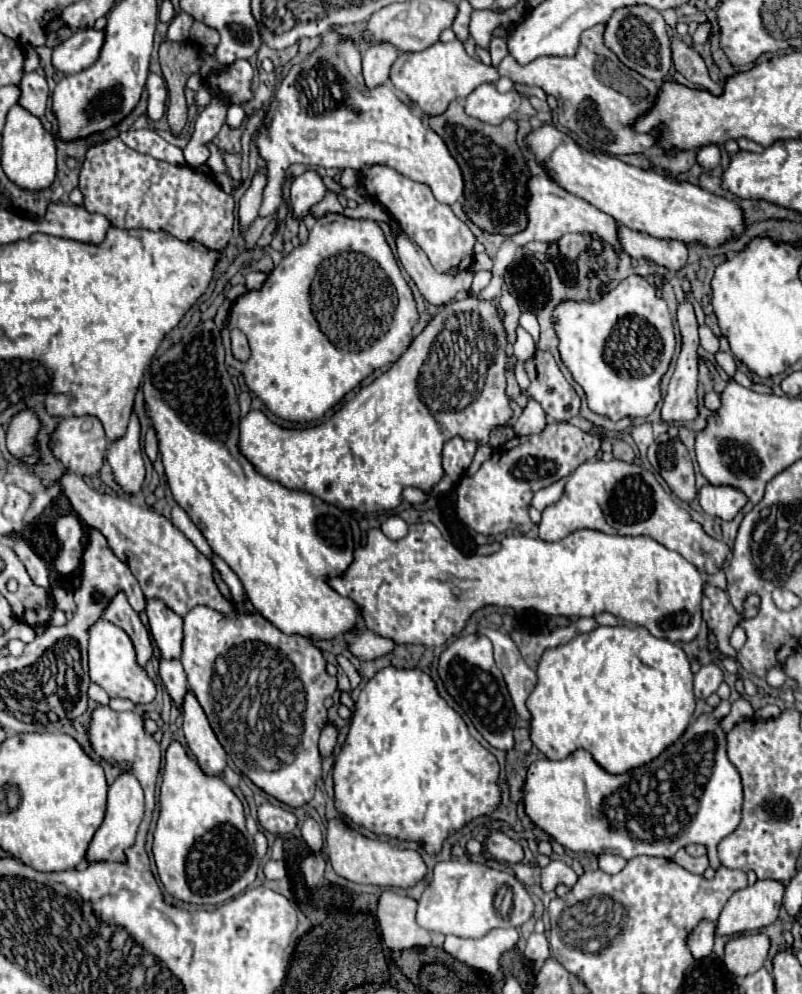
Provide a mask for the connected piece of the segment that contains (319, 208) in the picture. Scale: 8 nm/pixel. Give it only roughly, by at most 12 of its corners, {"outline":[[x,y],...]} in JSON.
{"outline":[[328,191],[312,213],[342,213],[338,193]]}

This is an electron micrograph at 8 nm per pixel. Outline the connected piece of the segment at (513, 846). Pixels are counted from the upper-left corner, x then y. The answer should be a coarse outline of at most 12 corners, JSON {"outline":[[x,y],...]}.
{"outline":[[494,831],[486,849],[498,863],[522,861],[520,843]]}

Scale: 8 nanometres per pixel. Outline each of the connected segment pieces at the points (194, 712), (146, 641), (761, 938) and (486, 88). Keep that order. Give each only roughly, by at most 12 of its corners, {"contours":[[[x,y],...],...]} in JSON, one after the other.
{"contours":[[[196,695],[182,701],[188,747],[208,775],[226,767],[226,751]],[[124,593],[114,597],[104,619],[128,633],[138,665],[152,659],[148,629],[128,605]],[[760,933],[726,943],[724,965],[736,977],[764,965],[770,947]],[[482,83],[464,111],[484,123],[502,123],[520,107],[512,89]]]}

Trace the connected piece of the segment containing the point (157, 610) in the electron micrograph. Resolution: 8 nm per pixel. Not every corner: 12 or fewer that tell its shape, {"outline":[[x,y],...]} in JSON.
{"outline":[[146,601],[148,627],[164,659],[182,651],[182,617]]}

